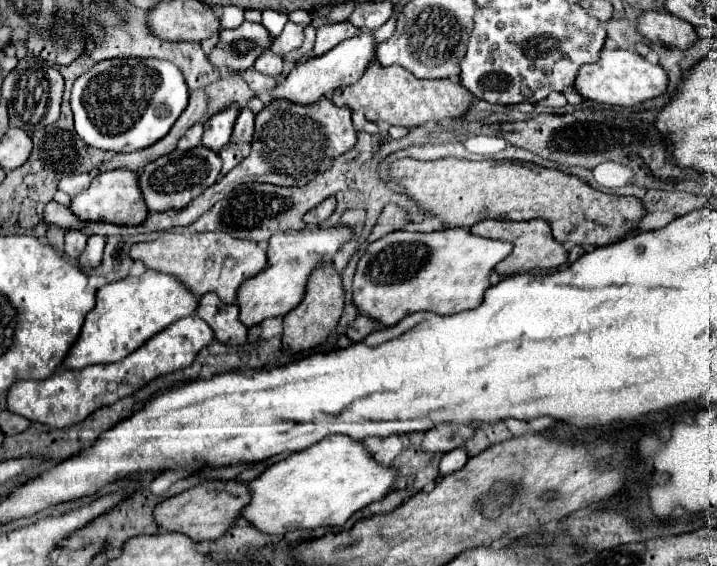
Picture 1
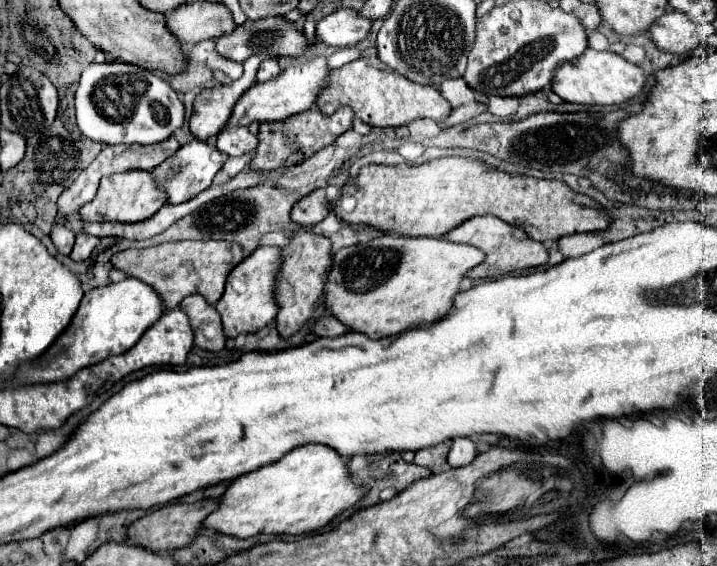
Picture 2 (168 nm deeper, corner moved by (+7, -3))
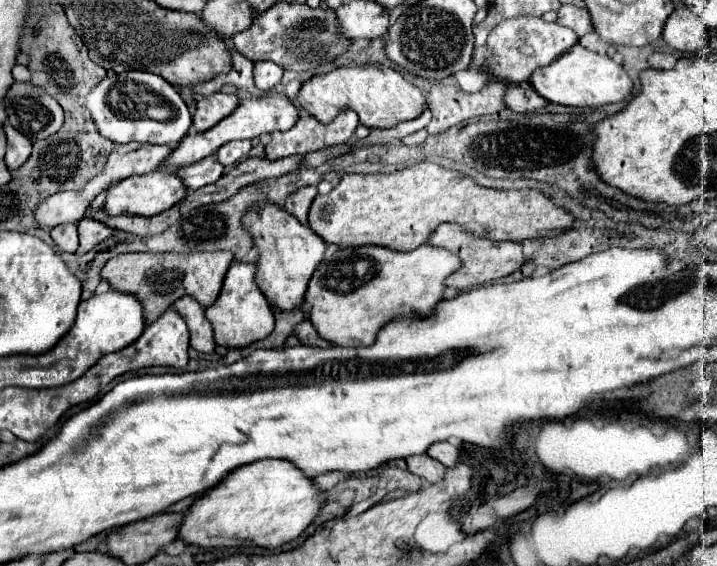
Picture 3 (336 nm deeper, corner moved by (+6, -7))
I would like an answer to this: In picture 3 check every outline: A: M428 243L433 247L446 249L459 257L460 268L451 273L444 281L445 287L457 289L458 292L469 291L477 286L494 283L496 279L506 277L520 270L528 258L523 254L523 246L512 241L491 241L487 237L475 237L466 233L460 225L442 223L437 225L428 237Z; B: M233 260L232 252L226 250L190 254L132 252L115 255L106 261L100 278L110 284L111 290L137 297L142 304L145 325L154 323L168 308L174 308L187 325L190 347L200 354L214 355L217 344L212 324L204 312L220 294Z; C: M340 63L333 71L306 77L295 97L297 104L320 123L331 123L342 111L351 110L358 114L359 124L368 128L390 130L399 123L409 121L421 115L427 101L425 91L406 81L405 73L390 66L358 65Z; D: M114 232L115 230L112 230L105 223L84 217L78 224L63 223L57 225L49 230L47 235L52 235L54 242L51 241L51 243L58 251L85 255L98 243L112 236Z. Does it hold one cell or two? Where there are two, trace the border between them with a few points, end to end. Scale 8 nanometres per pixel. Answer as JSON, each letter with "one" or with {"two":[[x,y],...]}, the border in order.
{"A":"one","B":{"two":[[171,307],[180,296],[189,295],[204,308]]},"C":"one","D":{"two":[[77,224],[78,246],[75,253]]}}

